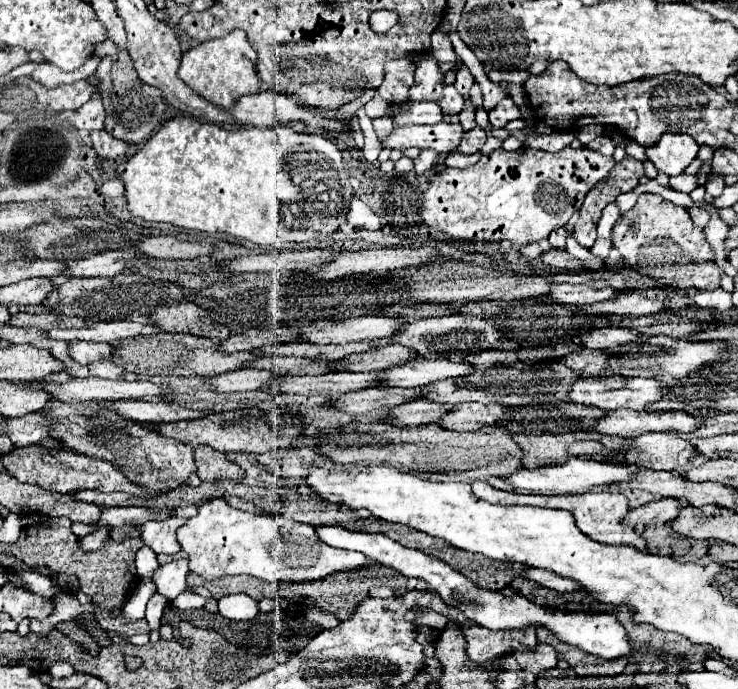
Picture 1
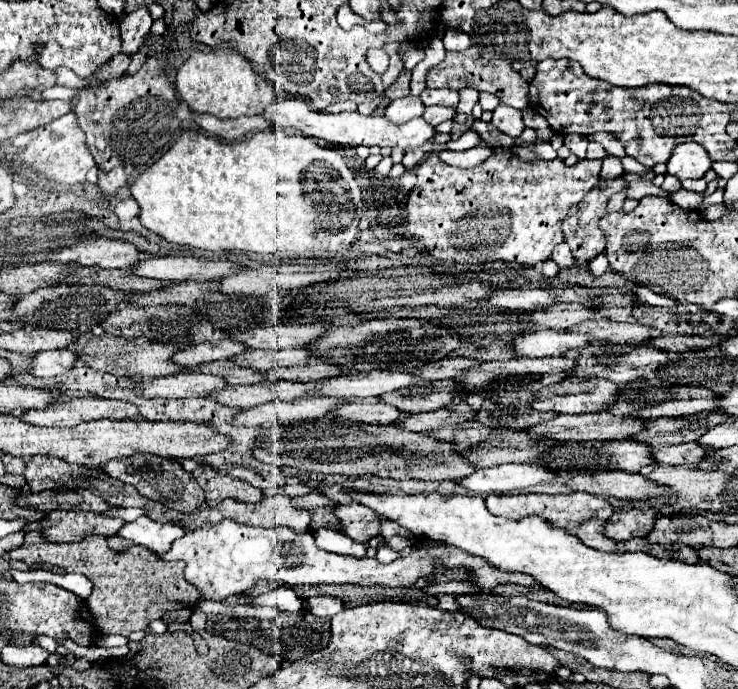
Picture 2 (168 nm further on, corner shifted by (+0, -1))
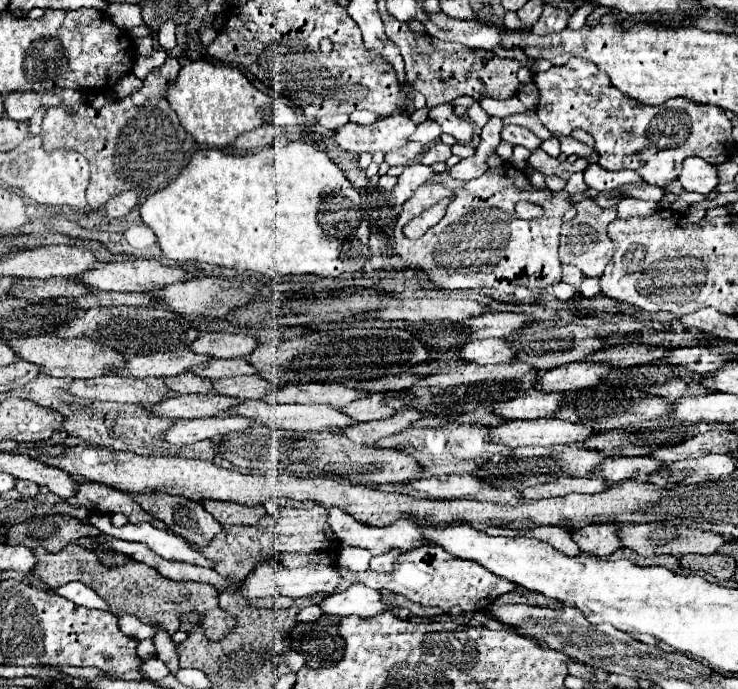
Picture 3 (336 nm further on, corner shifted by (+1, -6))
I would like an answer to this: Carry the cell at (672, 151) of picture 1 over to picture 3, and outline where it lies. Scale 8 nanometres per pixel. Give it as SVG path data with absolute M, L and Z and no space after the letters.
M688 157L682 165L680 183L686 191L708 195L710 191L714 191L718 187L720 179L718 179L718 173L716 173L714 165L704 163L704 159Z

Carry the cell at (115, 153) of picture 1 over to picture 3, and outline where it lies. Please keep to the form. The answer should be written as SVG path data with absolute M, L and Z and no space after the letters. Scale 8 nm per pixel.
M126 191L126 193L110 199L110 203L106 205L106 215L110 219L124 219L136 205L138 205L138 193Z

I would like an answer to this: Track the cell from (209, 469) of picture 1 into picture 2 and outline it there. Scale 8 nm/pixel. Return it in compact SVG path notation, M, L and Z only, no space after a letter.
M199 464L193 470L193 478L205 490L207 504L217 504L223 498L237 498L241 502L261 500L261 490L243 480L233 480L209 464Z

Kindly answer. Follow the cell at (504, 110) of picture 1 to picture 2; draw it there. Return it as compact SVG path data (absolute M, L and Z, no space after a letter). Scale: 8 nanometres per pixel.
M499 104L495 110L493 110L493 120L491 124L501 130L503 134L507 136L521 136L525 124L521 120L521 112L517 108L511 108L511 106L505 106L505 104Z

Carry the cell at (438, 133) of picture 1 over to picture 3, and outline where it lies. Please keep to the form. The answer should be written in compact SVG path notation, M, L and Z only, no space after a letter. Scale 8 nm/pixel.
M396 111L388 117L374 121L372 125L346 123L336 131L334 139L342 149L352 153L388 153L408 143L408 137L414 133L414 129L416 125L412 123L412 119L406 113Z

